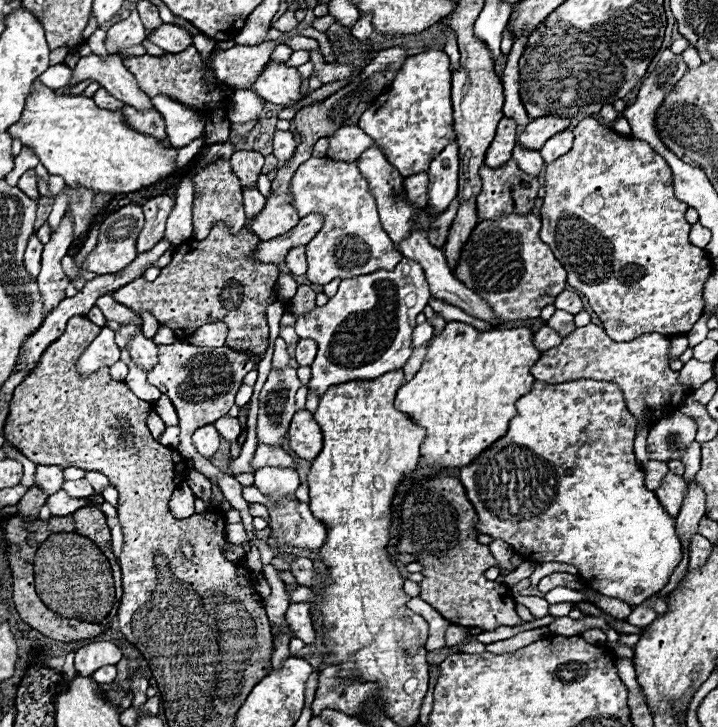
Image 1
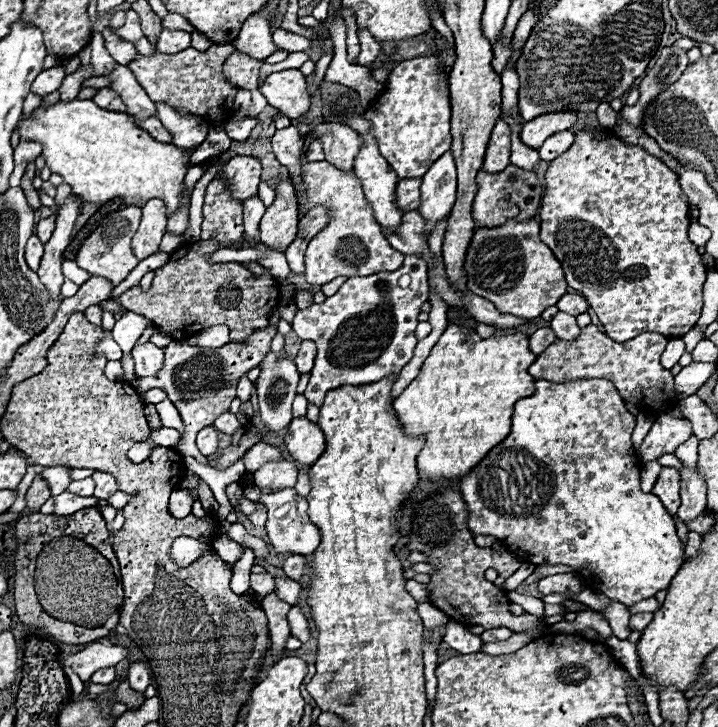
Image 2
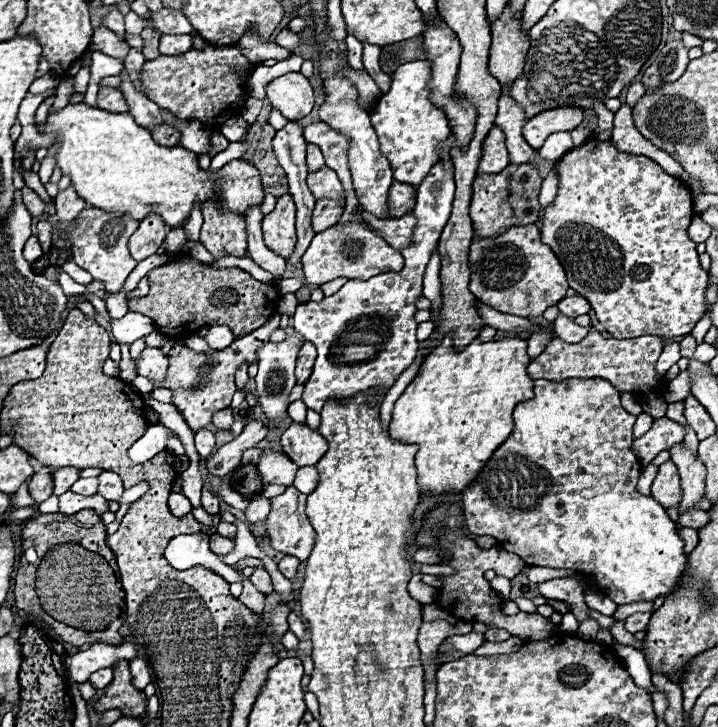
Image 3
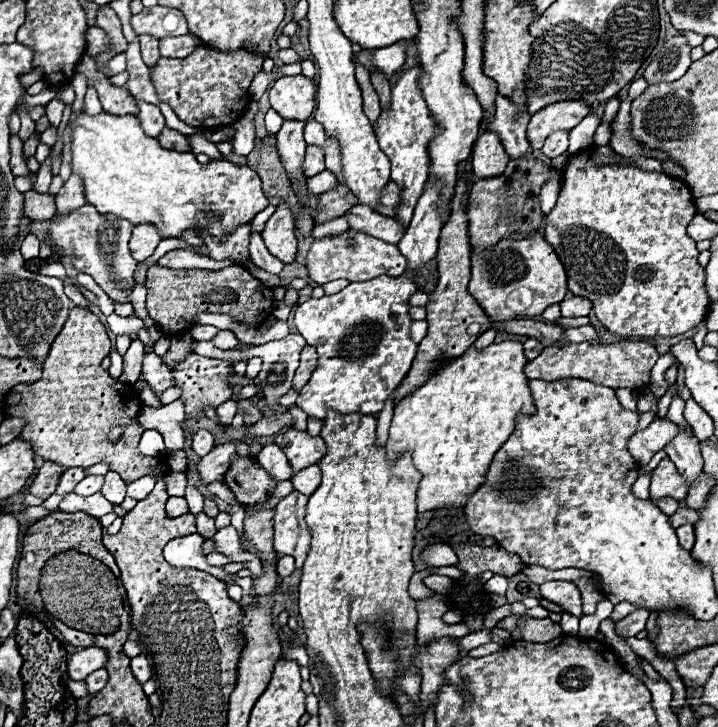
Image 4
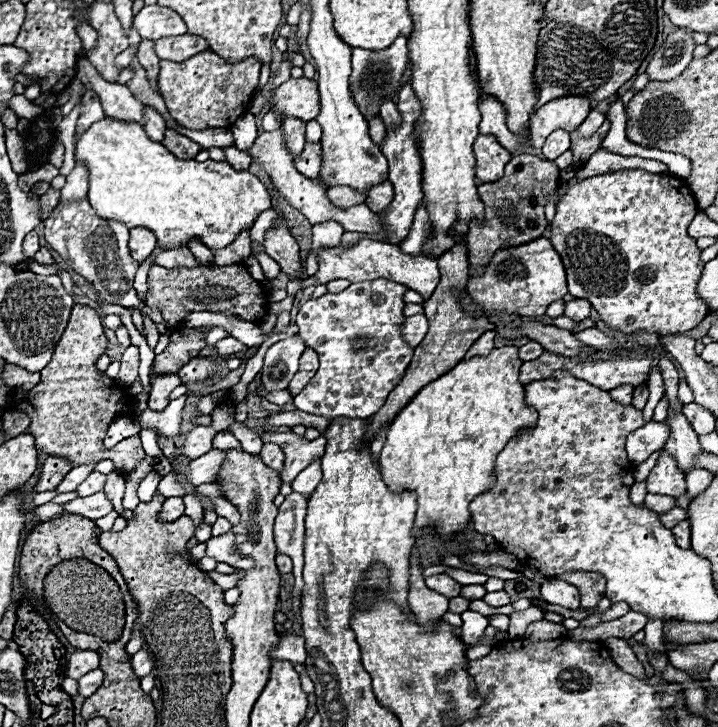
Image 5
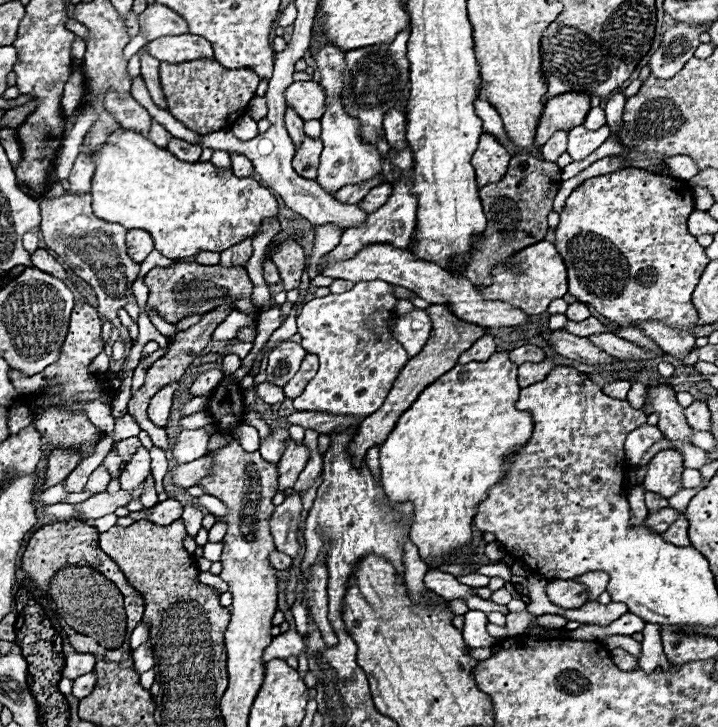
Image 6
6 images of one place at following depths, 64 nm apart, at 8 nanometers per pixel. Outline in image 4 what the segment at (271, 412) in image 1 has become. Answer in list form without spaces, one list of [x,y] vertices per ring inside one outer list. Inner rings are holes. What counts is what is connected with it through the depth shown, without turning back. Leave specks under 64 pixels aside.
[[[288,334],[282,340],[266,342],[252,348],[252,356],[262,358],[258,388],[268,408],[280,406],[278,400],[292,388],[292,378],[298,368],[302,348],[304,338],[300,334]]]

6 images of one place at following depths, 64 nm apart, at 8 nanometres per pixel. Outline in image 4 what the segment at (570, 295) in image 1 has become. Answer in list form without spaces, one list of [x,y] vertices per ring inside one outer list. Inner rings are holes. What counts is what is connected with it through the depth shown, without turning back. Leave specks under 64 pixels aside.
[[[574,296],[574,298],[570,298],[570,300],[564,300],[564,302],[560,304],[560,310],[562,310],[562,316],[564,316],[564,318],[588,316],[590,310],[592,310],[592,304],[590,304],[586,298]]]

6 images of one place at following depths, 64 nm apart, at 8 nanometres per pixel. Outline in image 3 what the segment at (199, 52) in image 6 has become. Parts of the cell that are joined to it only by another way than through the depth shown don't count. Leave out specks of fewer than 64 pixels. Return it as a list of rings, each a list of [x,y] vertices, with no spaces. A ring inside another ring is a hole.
[[[162,34],[160,38],[160,54],[164,56],[178,56],[192,48],[190,34]]]

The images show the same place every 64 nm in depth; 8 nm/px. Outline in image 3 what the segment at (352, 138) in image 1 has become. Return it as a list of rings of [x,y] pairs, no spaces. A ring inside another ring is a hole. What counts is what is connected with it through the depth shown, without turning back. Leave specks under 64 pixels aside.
[[[316,122],[304,128],[304,138],[308,144],[320,146],[326,158],[326,166],[338,172],[344,189],[346,190],[346,208],[340,222],[345,224],[350,218],[350,212],[354,210],[358,200],[352,186],[352,174],[348,168],[348,150],[350,150],[350,140],[348,136],[340,134],[338,130],[330,128],[326,122]]]

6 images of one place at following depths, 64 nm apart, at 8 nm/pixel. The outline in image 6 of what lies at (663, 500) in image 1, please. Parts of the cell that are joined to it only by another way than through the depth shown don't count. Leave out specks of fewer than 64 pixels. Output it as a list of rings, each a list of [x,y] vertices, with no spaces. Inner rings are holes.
[[[660,450],[650,460],[650,468],[642,484],[648,492],[670,498],[682,490],[682,472],[682,454],[678,450]]]

